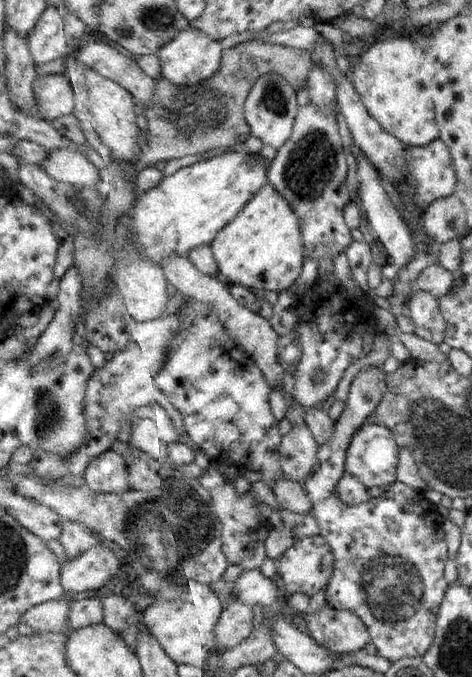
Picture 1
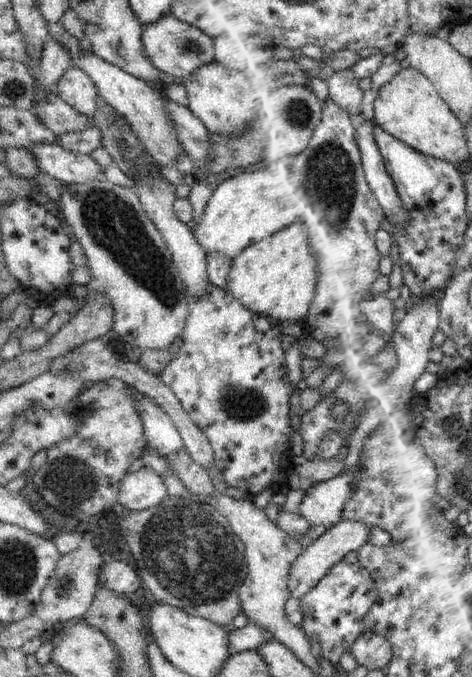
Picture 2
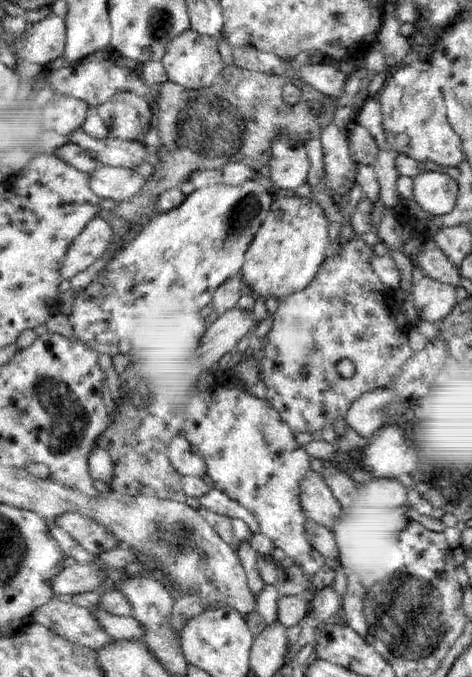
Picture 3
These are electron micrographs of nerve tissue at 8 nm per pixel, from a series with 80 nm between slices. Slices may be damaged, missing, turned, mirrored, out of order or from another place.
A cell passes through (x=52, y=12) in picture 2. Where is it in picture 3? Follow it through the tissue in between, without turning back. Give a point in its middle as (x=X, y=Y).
(x=45, y=42)

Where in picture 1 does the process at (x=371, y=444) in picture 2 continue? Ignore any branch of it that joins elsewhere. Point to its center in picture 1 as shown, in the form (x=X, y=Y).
(x=373, y=457)

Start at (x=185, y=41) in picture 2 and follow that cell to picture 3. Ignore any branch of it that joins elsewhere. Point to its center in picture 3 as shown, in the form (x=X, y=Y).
(x=147, y=13)

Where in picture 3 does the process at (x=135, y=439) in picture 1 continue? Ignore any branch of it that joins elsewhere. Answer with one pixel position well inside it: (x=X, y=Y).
(x=185, y=458)

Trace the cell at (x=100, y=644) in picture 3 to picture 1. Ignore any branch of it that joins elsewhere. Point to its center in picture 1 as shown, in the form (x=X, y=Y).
(x=52, y=617)

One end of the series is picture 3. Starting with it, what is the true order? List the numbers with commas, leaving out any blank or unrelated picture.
3, 1, 2

